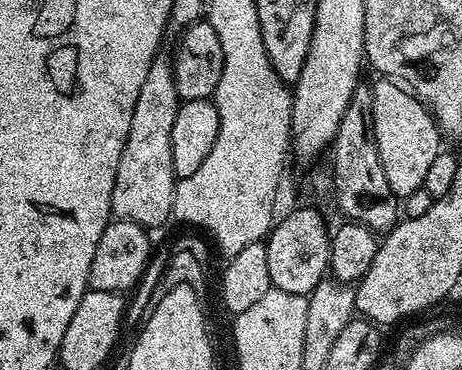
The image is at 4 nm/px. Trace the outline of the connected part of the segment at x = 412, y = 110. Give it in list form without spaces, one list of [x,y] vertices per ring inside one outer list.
[[[379,78],[376,84],[370,85],[370,90],[373,94],[373,130],[377,154],[381,154],[381,170],[385,170],[389,190],[393,190],[396,198],[402,198],[423,187],[425,174],[433,158],[437,158],[441,151],[441,133],[431,111],[402,83],[391,78]]]

